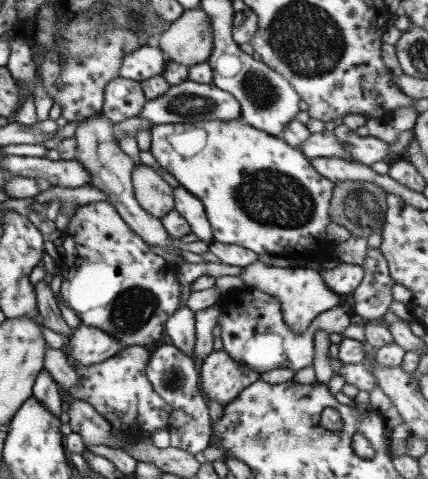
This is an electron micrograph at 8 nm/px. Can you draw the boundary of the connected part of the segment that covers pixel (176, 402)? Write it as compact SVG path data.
M173 344L153 346L145 371L155 393L173 407L166 428L170 434L170 445L193 455L201 453L210 444L212 420L209 417L207 399L200 388L200 375L195 369L193 358Z

